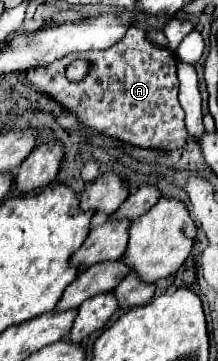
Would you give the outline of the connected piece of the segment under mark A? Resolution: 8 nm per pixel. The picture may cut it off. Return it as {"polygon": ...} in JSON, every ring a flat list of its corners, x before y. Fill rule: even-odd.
{"polygon":[[131,25,123,39,119,39,111,49,89,50,74,52,49,63,47,67,33,67,27,69,25,77,31,85,47,91,47,95,57,101,67,113,77,115,79,123,83,127,89,127,93,131,99,131,109,137,117,137,121,141,127,141,137,147,151,147,151,149,181,149,187,143,187,129,183,123,183,109,177,101,179,93,179,79,177,75,177,59,167,51,165,47,159,47,145,39,145,30],[73,59,89,59,93,61,93,69,89,71,89,77,81,83,69,83,65,77,65,67]]}

